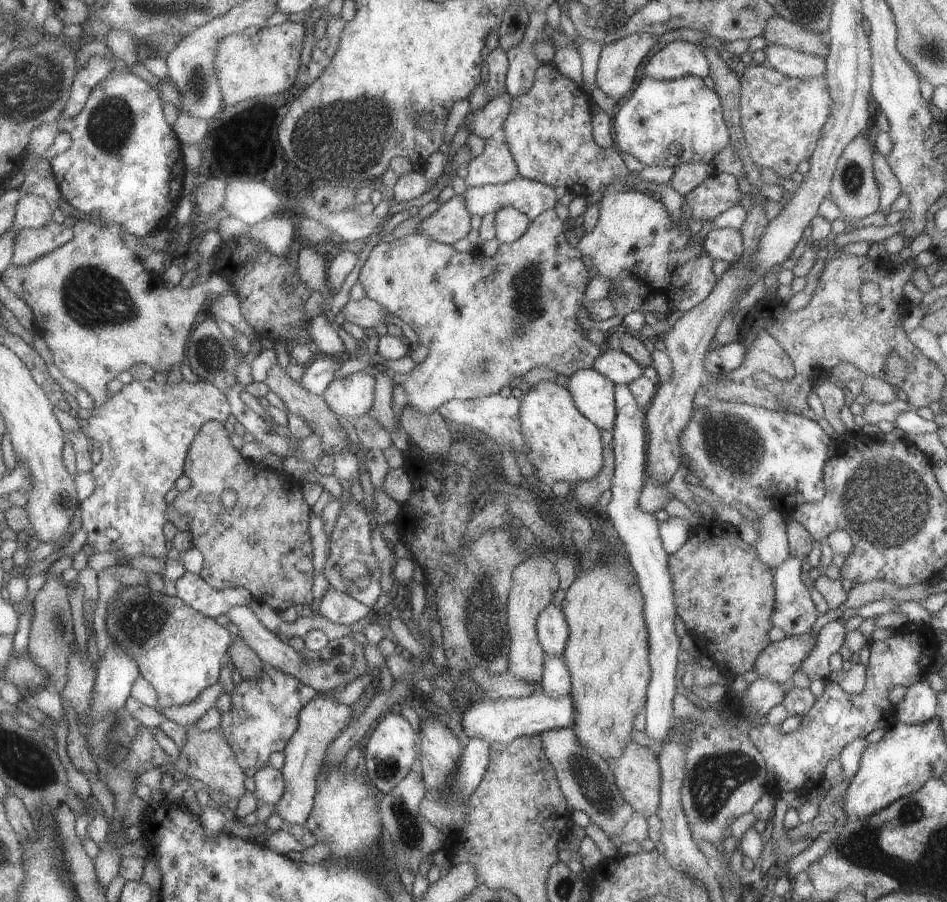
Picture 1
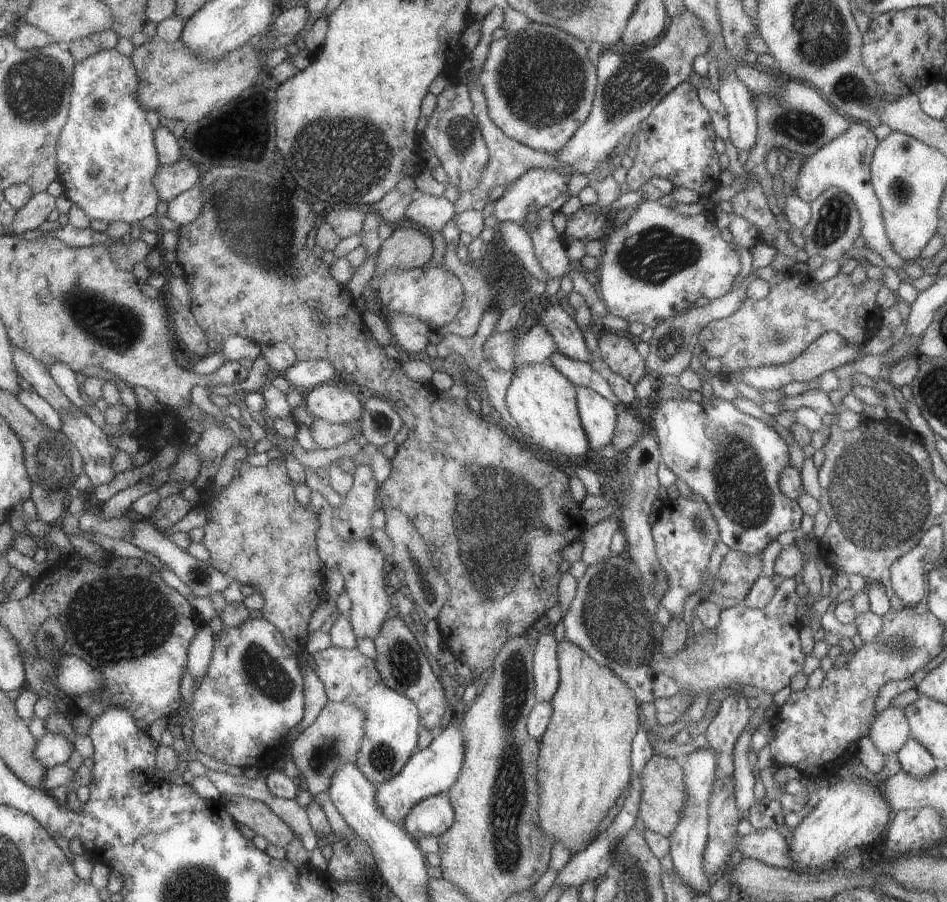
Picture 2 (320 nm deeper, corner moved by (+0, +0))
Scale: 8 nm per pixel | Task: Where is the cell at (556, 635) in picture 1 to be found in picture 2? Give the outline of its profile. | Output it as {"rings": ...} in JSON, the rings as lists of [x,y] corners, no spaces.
{"rings":[[[546,629],[534,647],[532,656],[532,677],[534,699],[536,702],[549,703],[559,684],[558,662],[556,657],[558,632]]]}

